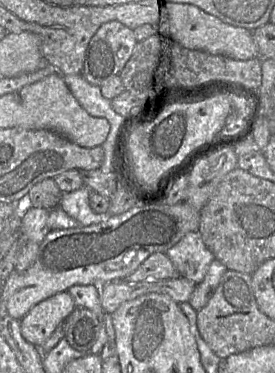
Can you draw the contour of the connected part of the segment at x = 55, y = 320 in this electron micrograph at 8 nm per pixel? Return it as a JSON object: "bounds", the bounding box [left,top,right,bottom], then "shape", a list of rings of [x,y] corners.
{"bounds":[20,291,75,347],"shape":[[[67,291],[38,303],[20,321],[23,338],[32,345],[41,347],[75,307],[74,300]]]}

